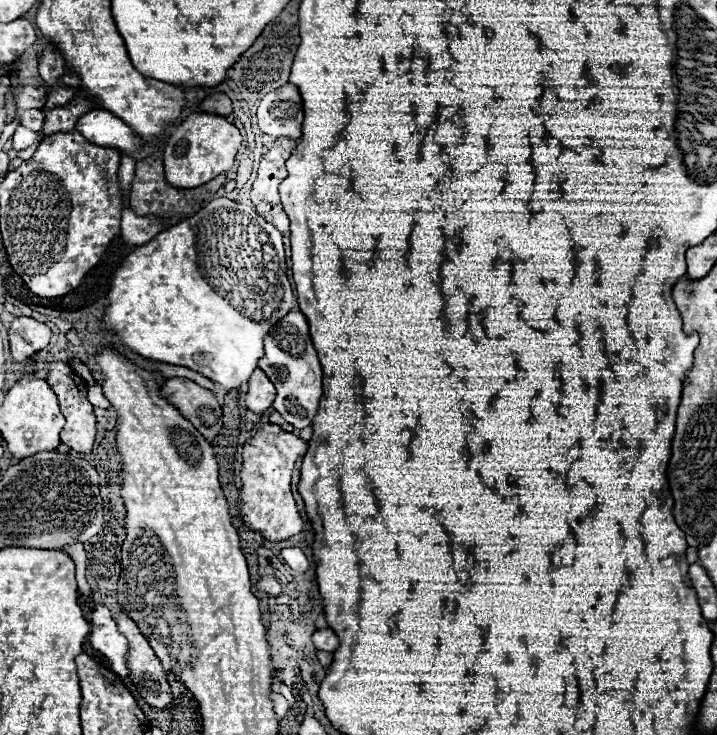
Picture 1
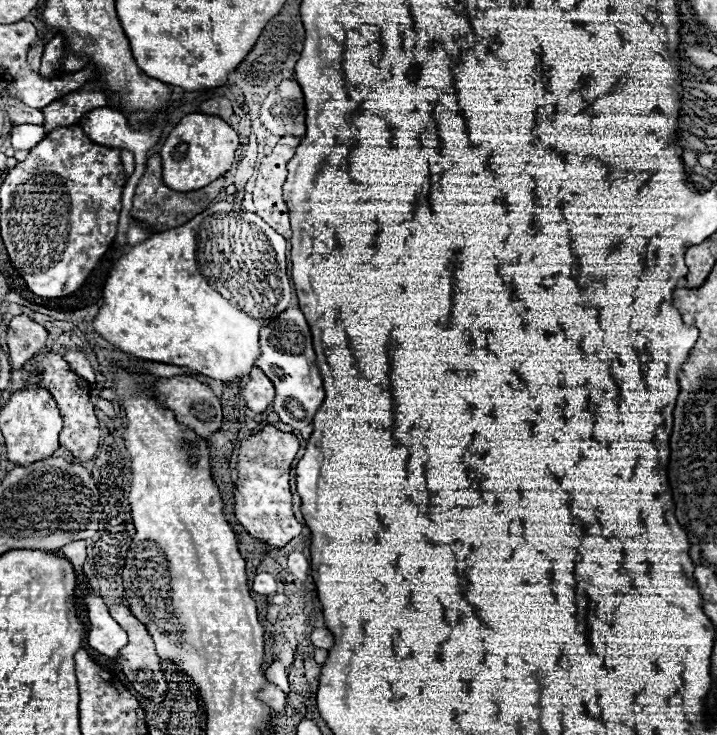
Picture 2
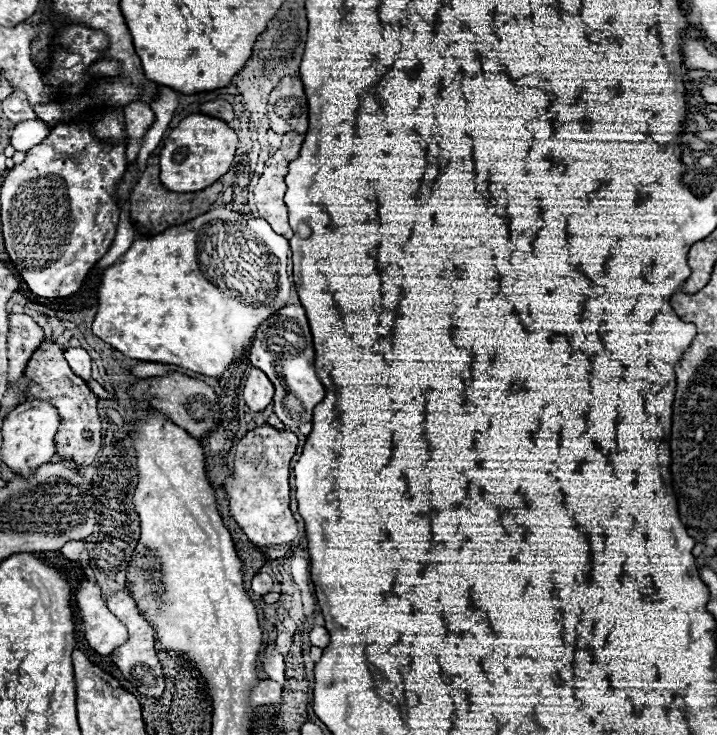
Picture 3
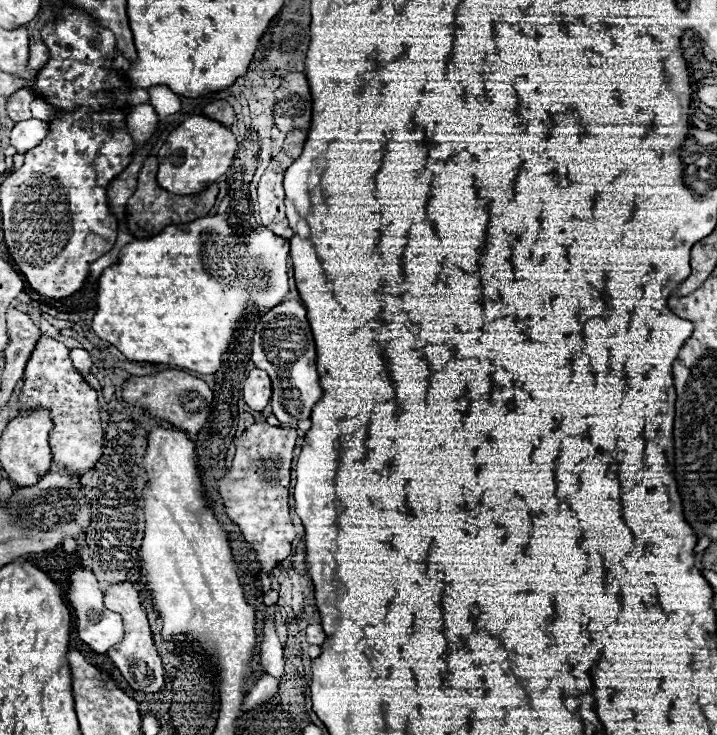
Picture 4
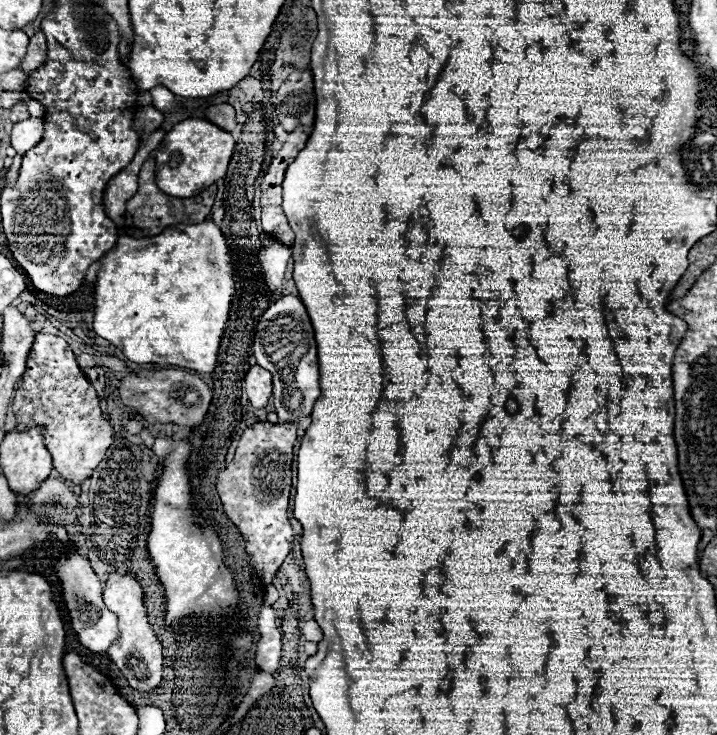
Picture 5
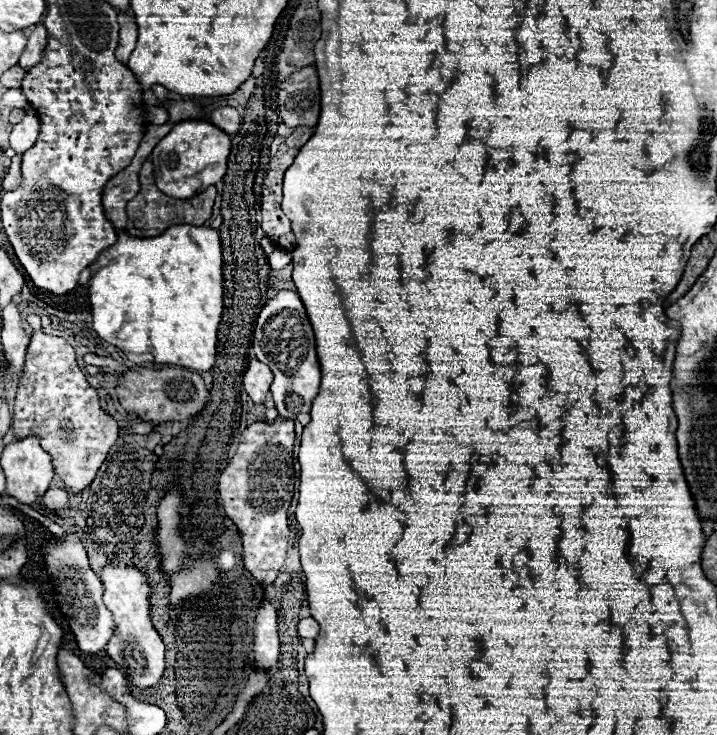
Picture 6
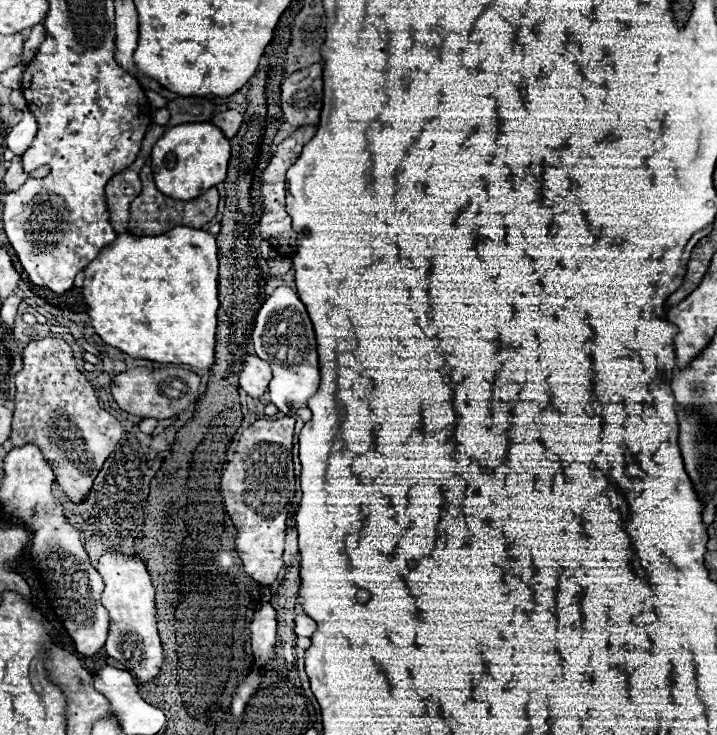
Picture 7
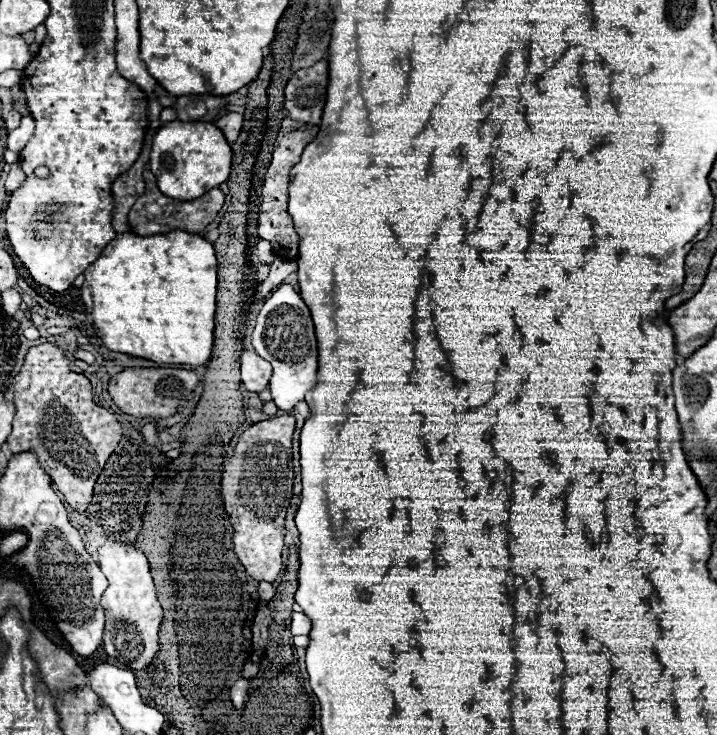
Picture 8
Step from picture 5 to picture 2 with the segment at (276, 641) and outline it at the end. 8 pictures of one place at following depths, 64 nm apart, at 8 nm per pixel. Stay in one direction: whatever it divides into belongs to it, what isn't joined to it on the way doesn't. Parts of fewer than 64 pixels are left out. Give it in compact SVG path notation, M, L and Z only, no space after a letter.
M278 660L270 662L268 668L266 668L266 678L268 678L272 684L276 684L276 686L288 696L290 693L290 685L287 679L287 674L284 672L282 662L278 662Z

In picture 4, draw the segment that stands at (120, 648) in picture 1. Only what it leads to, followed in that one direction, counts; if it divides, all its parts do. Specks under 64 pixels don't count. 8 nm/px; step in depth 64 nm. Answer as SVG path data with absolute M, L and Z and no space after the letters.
M82 566L72 568L70 572L70 586L68 586L68 600L74 608L76 614L76 626L78 626L78 634L80 640L86 642L94 652L98 654L106 654L114 644L118 644L124 638L124 624L122 618L114 612L110 612L108 608L104 608L102 604L102 590L98 586L98 580L94 578L92 572L88 572Z

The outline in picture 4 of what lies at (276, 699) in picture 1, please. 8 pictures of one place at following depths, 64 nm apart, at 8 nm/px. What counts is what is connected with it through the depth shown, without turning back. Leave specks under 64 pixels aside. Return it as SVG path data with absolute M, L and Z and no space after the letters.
M264 674L262 678L256 680L254 688L248 692L248 696L244 700L244 710L250 710L254 706L260 706L260 704L272 700L276 692L278 692L278 680L268 676L268 674Z

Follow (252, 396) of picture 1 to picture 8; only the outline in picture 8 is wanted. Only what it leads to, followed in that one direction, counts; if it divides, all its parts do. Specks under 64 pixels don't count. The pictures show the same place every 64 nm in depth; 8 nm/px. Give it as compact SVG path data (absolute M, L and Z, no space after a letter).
M244 350L240 362L242 362L242 384L248 392L260 394L264 388L268 388L272 366L264 358L260 358L256 352Z

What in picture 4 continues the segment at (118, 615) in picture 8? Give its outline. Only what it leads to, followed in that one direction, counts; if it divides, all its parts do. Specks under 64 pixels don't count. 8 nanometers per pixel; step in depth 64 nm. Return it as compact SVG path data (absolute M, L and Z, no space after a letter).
M120 582L120 584L110 586L110 590L104 594L104 604L106 604L108 610L112 610L112 612L122 616L124 630L126 630L124 640L120 644L112 646L112 650L108 650L108 656L112 658L114 666L122 672L122 676L128 680L128 684L134 690L140 690L140 692L146 692L146 694L160 692L160 688L164 684L162 660L160 660L160 656L156 652L154 640L152 640L152 630L148 626L148 616L142 610L136 586L132 582Z

